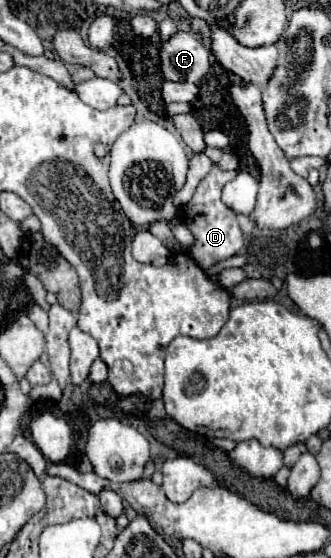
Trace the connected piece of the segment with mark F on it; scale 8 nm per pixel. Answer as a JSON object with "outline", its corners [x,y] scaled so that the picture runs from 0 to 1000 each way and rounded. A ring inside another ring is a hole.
{"outline":[[[535,56],[486,81],[486,131],[505,145],[595,149],[631,124],[631,91],[583,59]]]}

